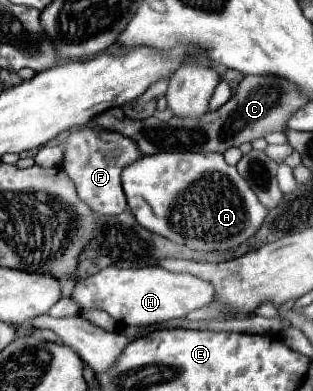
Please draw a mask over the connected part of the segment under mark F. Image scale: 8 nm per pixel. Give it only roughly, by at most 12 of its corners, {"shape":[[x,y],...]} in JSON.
{"shape":[[71,129],[63,169],[99,215],[127,209],[121,171],[141,157],[131,137]]}

